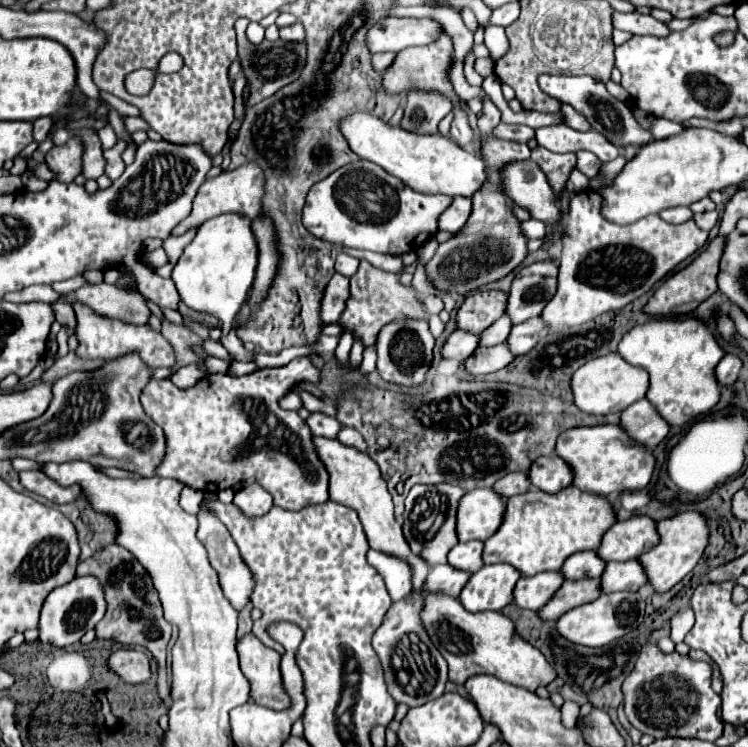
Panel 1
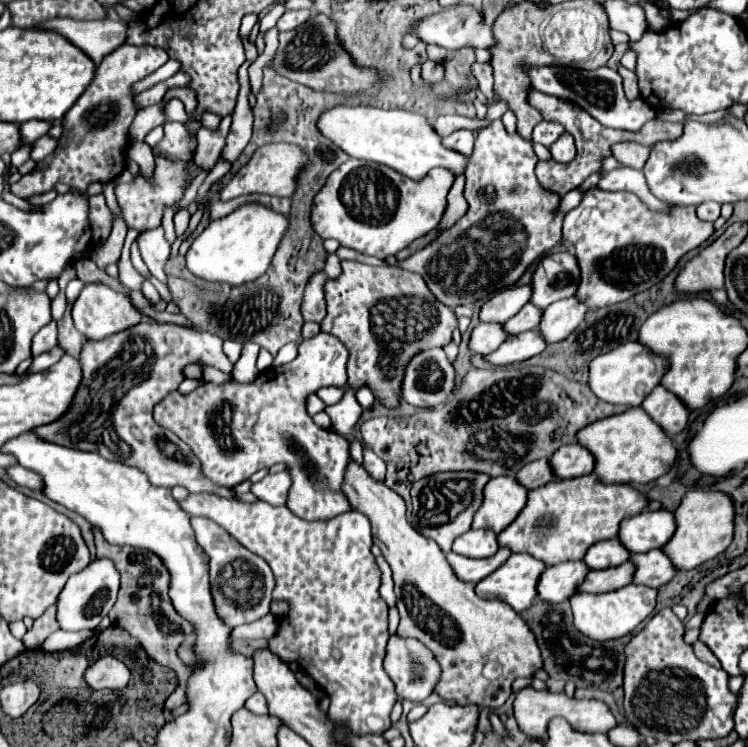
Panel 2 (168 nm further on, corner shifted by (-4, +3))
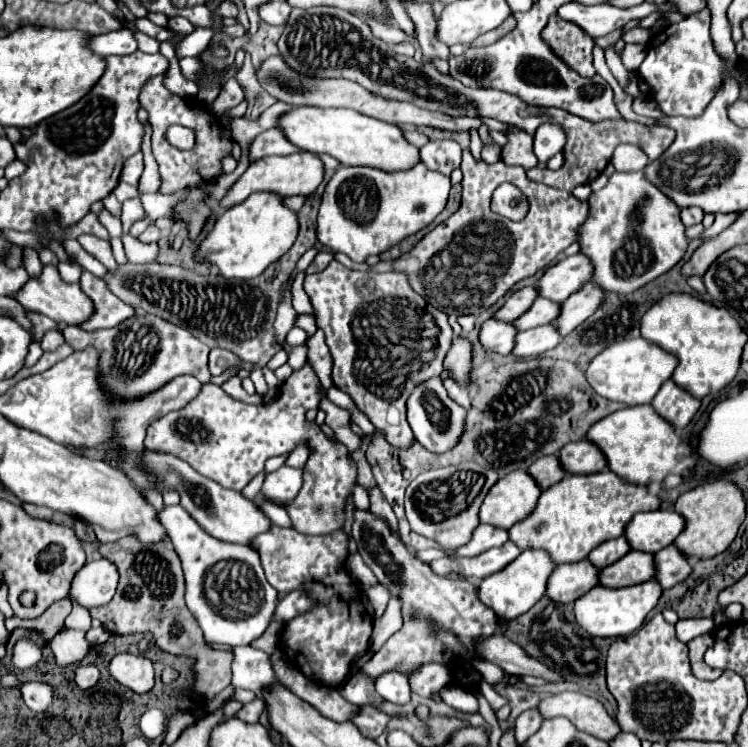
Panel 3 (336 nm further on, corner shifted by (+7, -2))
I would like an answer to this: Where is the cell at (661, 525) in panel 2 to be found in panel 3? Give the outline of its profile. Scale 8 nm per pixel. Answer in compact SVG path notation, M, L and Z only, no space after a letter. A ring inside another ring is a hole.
M655 510L635 514L627 524L625 536L633 550L659 552L661 548L673 544L679 532L685 528L685 518L675 510Z

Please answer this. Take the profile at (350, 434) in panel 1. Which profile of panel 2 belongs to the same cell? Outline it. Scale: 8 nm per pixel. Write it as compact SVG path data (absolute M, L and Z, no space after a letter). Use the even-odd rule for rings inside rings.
M366 445L364 447L364 467L366 471L376 477L376 479L384 479L384 473L386 473L386 463Z

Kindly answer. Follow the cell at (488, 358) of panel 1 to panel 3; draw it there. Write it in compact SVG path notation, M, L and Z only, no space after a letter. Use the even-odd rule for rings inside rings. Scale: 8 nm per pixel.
M553 324L537 326L525 332L517 334L517 344L513 354L517 358L527 358L527 356L541 356L543 352L555 348L561 342L561 336Z

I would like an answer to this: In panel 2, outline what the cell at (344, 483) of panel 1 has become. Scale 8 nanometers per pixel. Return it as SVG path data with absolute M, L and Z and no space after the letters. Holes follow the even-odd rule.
M350 459L348 471L344 473L344 487L346 499L350 501L352 509L364 513L372 523L372 539L382 549L384 559L392 567L392 577L396 583L396 597L400 607L400 625L398 631L404 637L420 639L440 661L442 677L436 685L436 693L452 703L458 705L478 705L478 707L500 707L512 693L512 683L518 677L534 677L536 671L544 669L540 659L540 649L536 647L536 639L524 619L508 607L508 603L498 599L480 599L474 593L474 583L460 581L436 541L422 537L406 519L406 505L404 499L394 493L384 481L374 479L360 463Z

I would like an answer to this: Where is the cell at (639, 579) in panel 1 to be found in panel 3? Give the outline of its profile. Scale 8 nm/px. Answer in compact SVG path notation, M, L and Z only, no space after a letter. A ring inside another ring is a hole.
M675 544L669 548L663 548L655 554L655 566L657 566L657 580L663 588L671 588L679 582L683 582L691 574L691 564L685 554L679 552Z

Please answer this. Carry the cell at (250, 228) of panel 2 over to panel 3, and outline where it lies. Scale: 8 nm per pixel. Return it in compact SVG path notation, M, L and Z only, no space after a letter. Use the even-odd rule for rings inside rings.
M255 192L247 200L243 200L237 206L231 206L223 216L217 218L213 230L205 238L205 242L199 246L197 260L207 260L219 268L219 274L225 278L257 278L269 264L279 260L297 240L297 212L289 210L283 204L283 198L275 192Z

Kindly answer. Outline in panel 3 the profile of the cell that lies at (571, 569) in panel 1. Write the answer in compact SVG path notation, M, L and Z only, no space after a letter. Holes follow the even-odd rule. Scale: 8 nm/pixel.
M625 536L621 538L613 538L613 540L607 540L603 544L599 544L591 554L589 554L589 560L593 560L593 564L597 564L599 568L605 568L613 562L617 562L619 558L623 558L627 552L629 552L629 542Z

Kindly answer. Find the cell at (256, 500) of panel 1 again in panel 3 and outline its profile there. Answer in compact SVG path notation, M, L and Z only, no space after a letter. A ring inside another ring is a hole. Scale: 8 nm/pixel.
M281 466L279 470L267 474L267 480L263 484L263 494L277 504L291 502L297 492L301 490L303 484L303 472L301 468L291 468L291 466Z

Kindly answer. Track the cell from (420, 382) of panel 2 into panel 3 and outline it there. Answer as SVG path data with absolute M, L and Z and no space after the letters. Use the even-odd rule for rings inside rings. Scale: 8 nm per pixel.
M431 378L429 382L417 386L407 400L407 420L415 438L421 442L421 446L435 454L447 452L453 448L453 444L457 444L457 440L461 440L461 432L465 432L465 416L467 412L447 396L441 378Z

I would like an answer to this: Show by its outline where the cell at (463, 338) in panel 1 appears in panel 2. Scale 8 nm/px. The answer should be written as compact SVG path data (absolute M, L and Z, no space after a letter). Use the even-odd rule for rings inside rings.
M480 323L472 329L468 349L472 353L486 355L486 353L494 351L504 339L506 339L506 333L504 333L502 325L498 325L498 323Z

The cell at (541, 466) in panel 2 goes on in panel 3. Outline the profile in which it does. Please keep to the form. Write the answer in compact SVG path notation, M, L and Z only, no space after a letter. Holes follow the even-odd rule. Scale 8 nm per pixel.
M555 454L553 456L545 456L545 458L537 460L537 462L533 462L527 468L527 472L537 480L541 490L549 488L551 484L557 484L565 476L565 470L563 470L563 466L559 462L559 456L555 456Z

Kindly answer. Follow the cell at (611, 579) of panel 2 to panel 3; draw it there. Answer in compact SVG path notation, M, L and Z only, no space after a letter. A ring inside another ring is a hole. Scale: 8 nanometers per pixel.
M631 550L627 556L617 560L615 564L607 566L601 572L601 586L611 588L623 588L647 582L655 576L655 564L653 554Z

